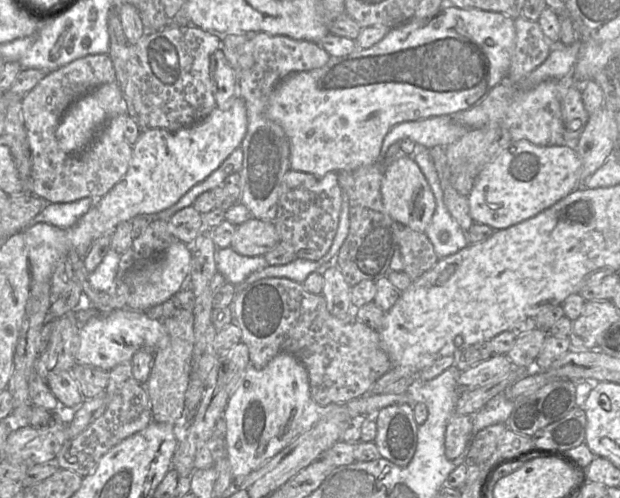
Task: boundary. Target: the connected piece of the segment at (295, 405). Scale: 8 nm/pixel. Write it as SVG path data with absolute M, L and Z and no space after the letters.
M281 352L274 356L263 368L257 369L251 363L247 366L234 392L229 397L224 411L227 425L226 449L233 480L243 479L252 471L260 468L299 435L309 430L335 407L345 407L351 419L358 415L374 416L380 409L395 404L413 404L418 398L408 392L394 394L366 393L343 403L331 403L326 406L317 404L311 397L309 378L305 366L292 354Z

